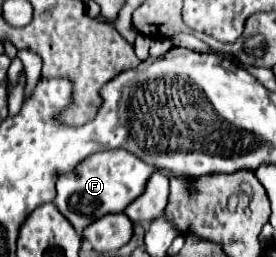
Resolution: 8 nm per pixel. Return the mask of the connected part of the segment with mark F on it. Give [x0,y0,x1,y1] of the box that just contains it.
[55,149,189,233]

